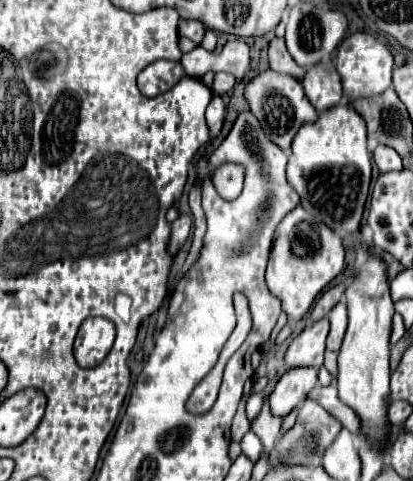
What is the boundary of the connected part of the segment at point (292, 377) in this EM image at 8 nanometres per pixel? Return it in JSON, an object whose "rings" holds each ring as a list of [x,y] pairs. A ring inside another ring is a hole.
{"rings":[[[314,367],[288,369],[278,381],[274,393],[270,395],[270,413],[274,417],[286,417],[294,407],[298,407],[314,389],[318,373]]]}

